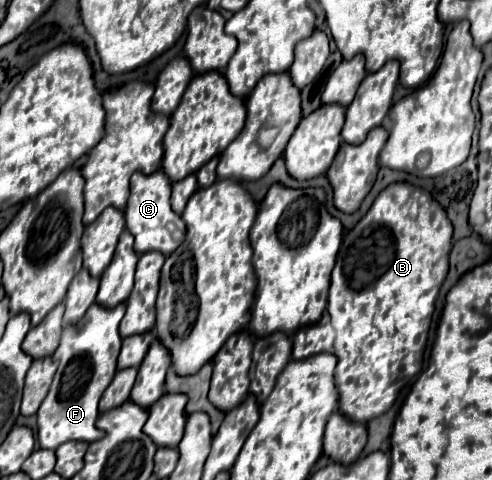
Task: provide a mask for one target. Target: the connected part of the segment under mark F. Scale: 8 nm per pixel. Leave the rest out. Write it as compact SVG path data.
M92 304L92 308L88 308L84 320L76 328L64 328L60 346L52 354L52 358L58 360L58 370L54 374L48 396L38 408L40 448L56 450L68 440L94 442L104 436L96 428L98 400L106 386L112 382L112 376L116 374L116 358L122 342L118 334L118 324L124 312L124 304L118 304L116 308L102 308L98 304Z

